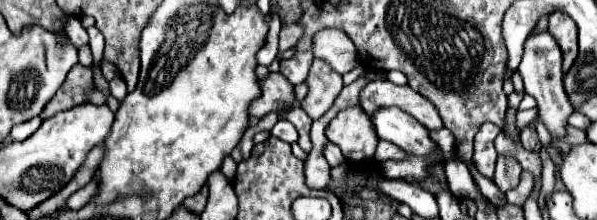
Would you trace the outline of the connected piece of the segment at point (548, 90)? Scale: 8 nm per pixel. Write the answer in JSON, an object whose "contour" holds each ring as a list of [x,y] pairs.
{"contour":[[[539,31],[531,33],[525,41],[525,53],[519,65],[519,73],[525,83],[525,93],[533,95],[537,99],[537,109],[539,109],[539,121],[549,129],[551,139],[563,139],[565,129],[567,129],[567,119],[573,113],[573,107],[569,105],[569,99],[563,89],[563,71],[561,71],[561,49],[557,41],[551,37],[549,31]]]}

